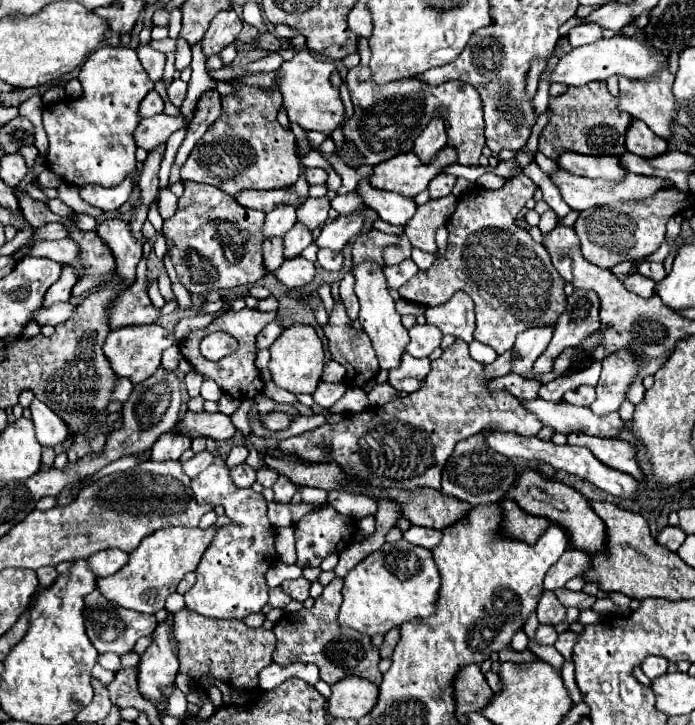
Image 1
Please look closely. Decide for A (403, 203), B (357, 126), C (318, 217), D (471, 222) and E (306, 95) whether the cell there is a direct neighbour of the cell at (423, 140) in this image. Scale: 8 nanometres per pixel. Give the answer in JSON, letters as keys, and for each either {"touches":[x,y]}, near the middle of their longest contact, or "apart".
{"A":"apart","B":{"touches":[427,124]},"C":"apart","D":"apart","E":"apart"}

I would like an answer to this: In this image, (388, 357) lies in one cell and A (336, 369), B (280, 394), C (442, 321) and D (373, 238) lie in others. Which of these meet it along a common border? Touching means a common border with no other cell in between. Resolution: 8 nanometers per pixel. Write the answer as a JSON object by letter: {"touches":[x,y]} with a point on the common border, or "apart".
{"A":"apart","B":"apart","C":"apart","D":{"touches":[368,260]}}

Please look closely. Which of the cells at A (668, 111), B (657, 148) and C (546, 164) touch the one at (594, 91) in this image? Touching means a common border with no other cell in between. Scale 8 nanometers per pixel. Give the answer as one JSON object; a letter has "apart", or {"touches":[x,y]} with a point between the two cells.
{"A":{"touches":[624,110]},"B":{"touches":[625,136]},"C":{"touches":[547,156]}}

